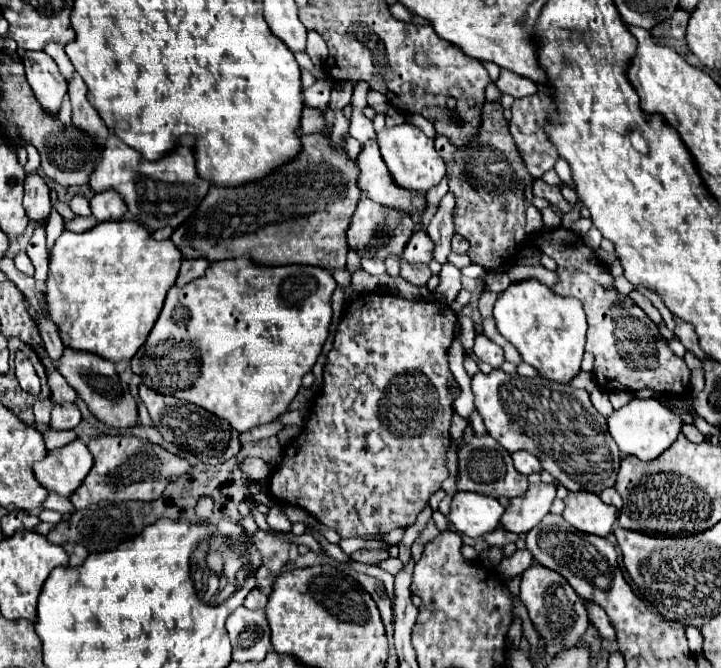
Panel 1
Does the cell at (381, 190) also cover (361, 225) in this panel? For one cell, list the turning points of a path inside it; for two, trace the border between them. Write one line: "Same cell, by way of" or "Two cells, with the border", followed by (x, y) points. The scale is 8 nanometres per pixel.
Two cells, with the border (362, 194), (365, 194), (375, 203), (384, 206), (384, 208), (394, 208), (394, 210), (405, 214)

